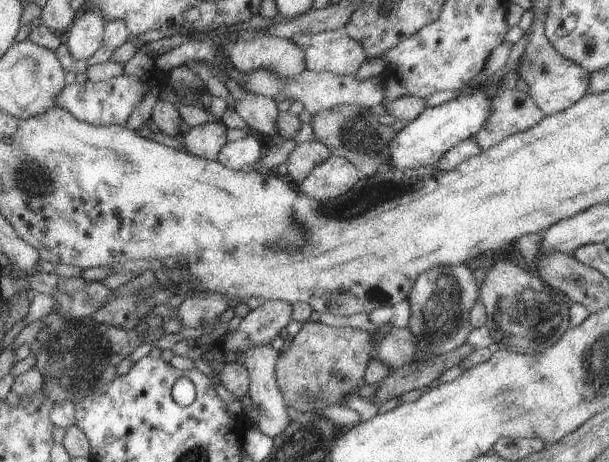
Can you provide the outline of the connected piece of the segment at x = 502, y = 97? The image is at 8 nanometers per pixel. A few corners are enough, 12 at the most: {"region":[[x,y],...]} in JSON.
{"region":[[498,84],[472,136],[487,149],[545,116],[528,93]]}

